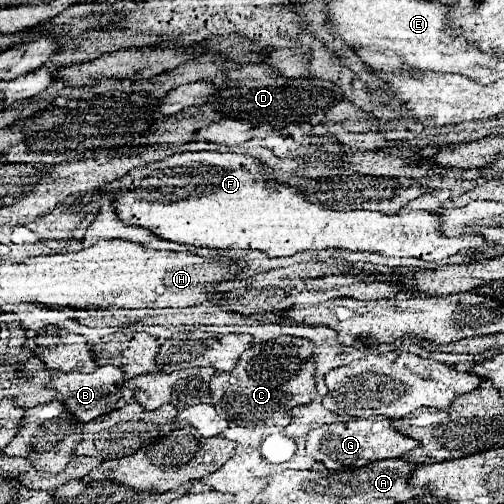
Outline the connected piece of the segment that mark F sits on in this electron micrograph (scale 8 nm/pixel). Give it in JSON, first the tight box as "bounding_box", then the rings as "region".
{"bounding_box":[102,152,464,260],"region":[[[182,152],[172,158],[144,164],[132,174],[102,186],[102,194],[110,192],[114,212],[120,222],[128,226],[142,226],[158,238],[182,242],[192,246],[216,250],[260,250],[268,258],[292,256],[304,250],[350,250],[350,252],[378,252],[382,256],[414,256],[422,260],[442,260],[464,252],[464,246],[444,246],[444,236],[438,232],[438,214],[406,210],[398,214],[378,214],[366,210],[332,212],[318,204],[310,204],[298,192],[278,182],[262,180],[262,166],[248,154],[220,154],[220,152]]]}

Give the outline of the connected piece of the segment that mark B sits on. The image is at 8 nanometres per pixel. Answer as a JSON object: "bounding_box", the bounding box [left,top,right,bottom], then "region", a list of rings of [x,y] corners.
{"bounding_box":[48,366,132,424],"region":[[[100,366],[90,374],[56,374],[48,382],[48,386],[58,392],[56,400],[62,400],[66,410],[72,416],[76,416],[76,420],[82,424],[112,410],[120,410],[124,404],[128,404],[132,400],[132,394],[122,384],[124,384],[124,374],[122,370],[118,370],[118,366]]]}

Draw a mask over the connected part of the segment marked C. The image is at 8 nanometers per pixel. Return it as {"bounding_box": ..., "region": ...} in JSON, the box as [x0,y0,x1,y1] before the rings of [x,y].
{"bounding_box":[210,336,316,426],"region":[[[280,336],[264,344],[252,344],[234,366],[232,374],[214,374],[210,380],[210,404],[236,426],[282,426],[290,424],[292,408],[316,394],[314,386],[314,344],[304,338]]]}

